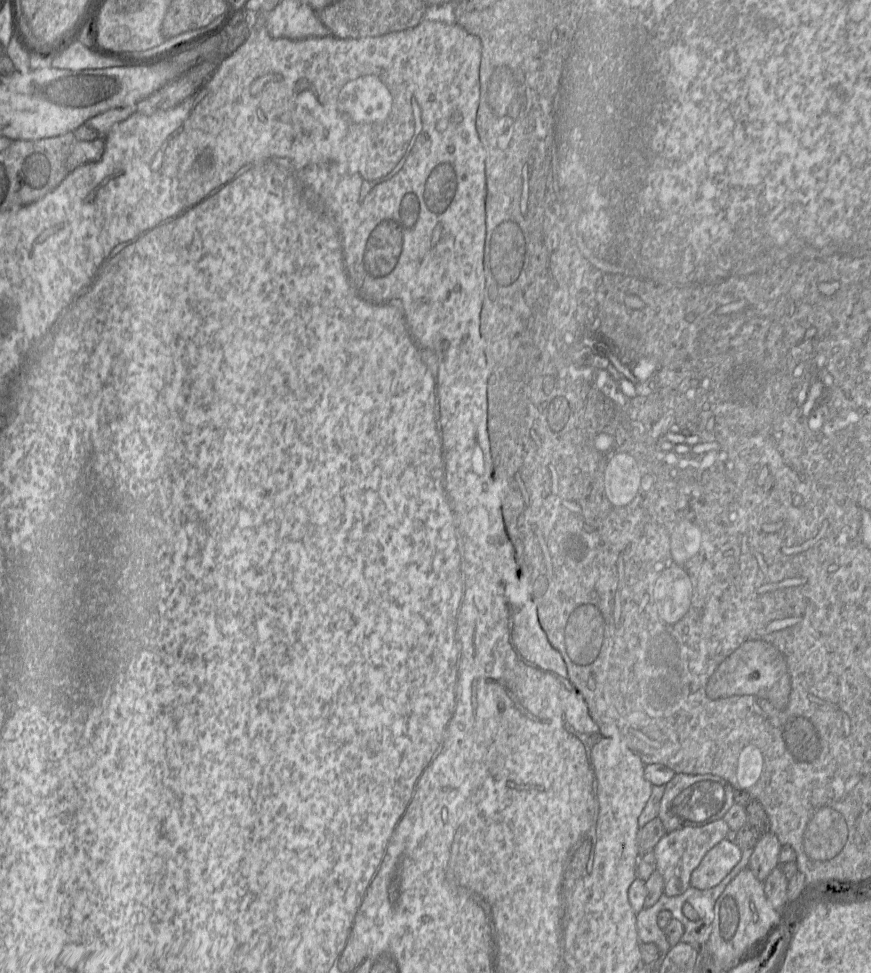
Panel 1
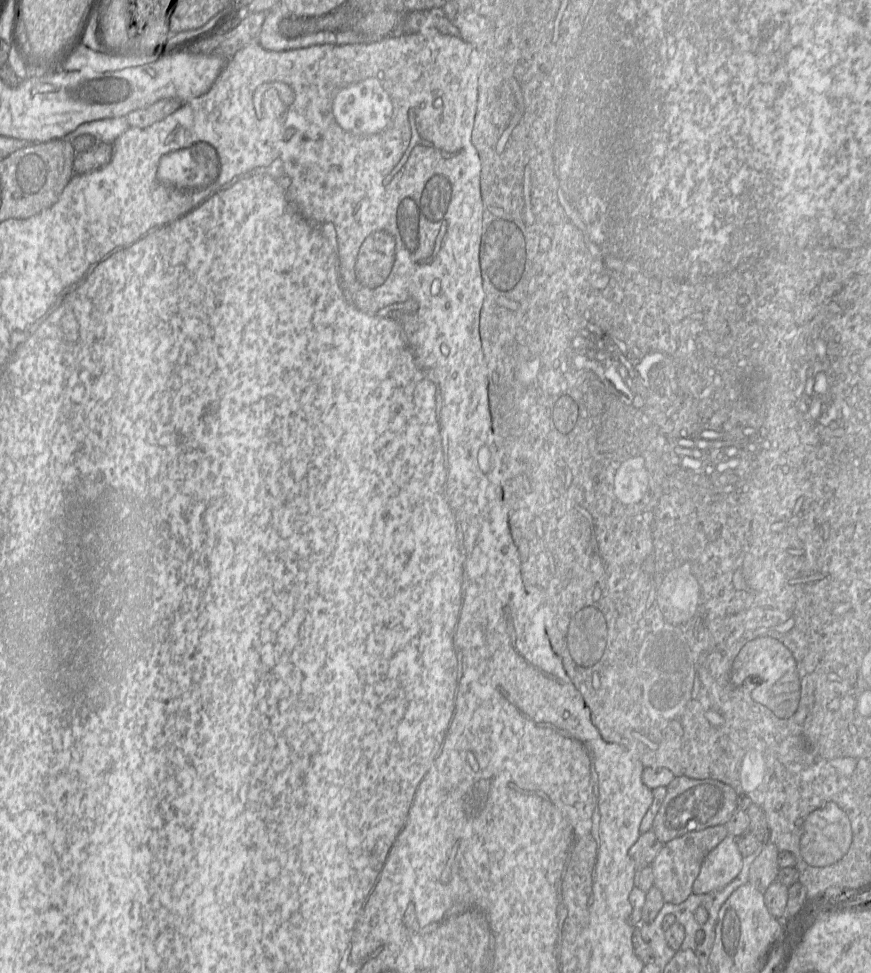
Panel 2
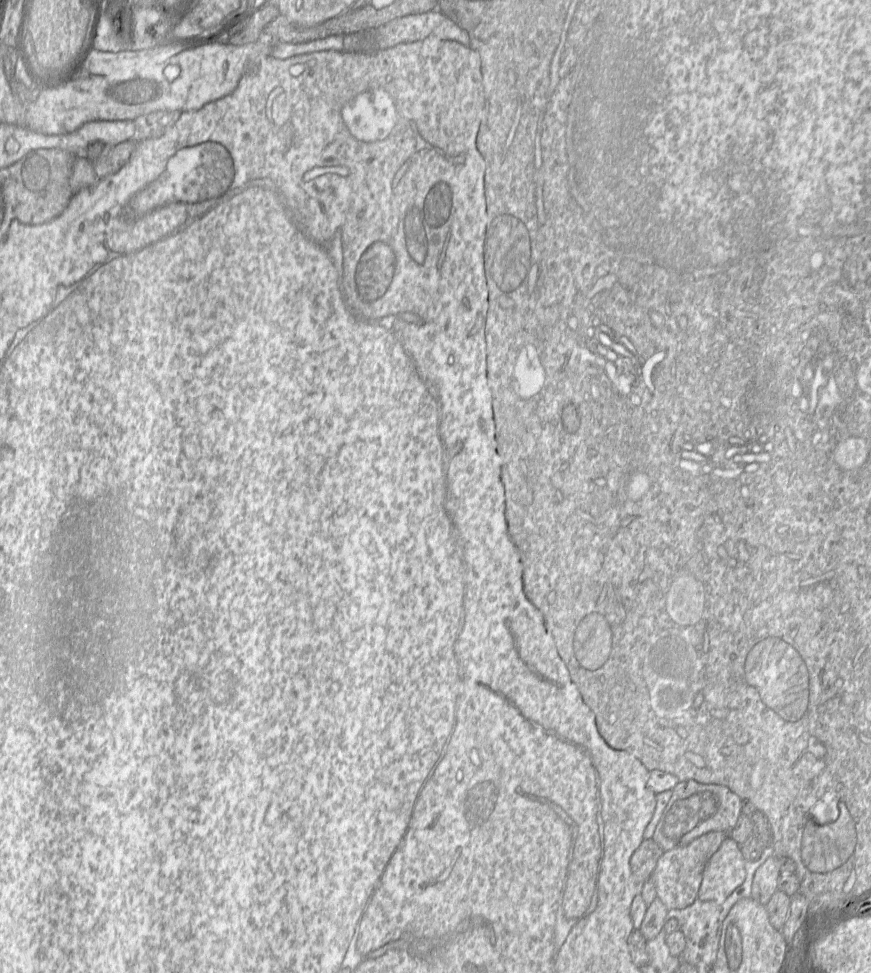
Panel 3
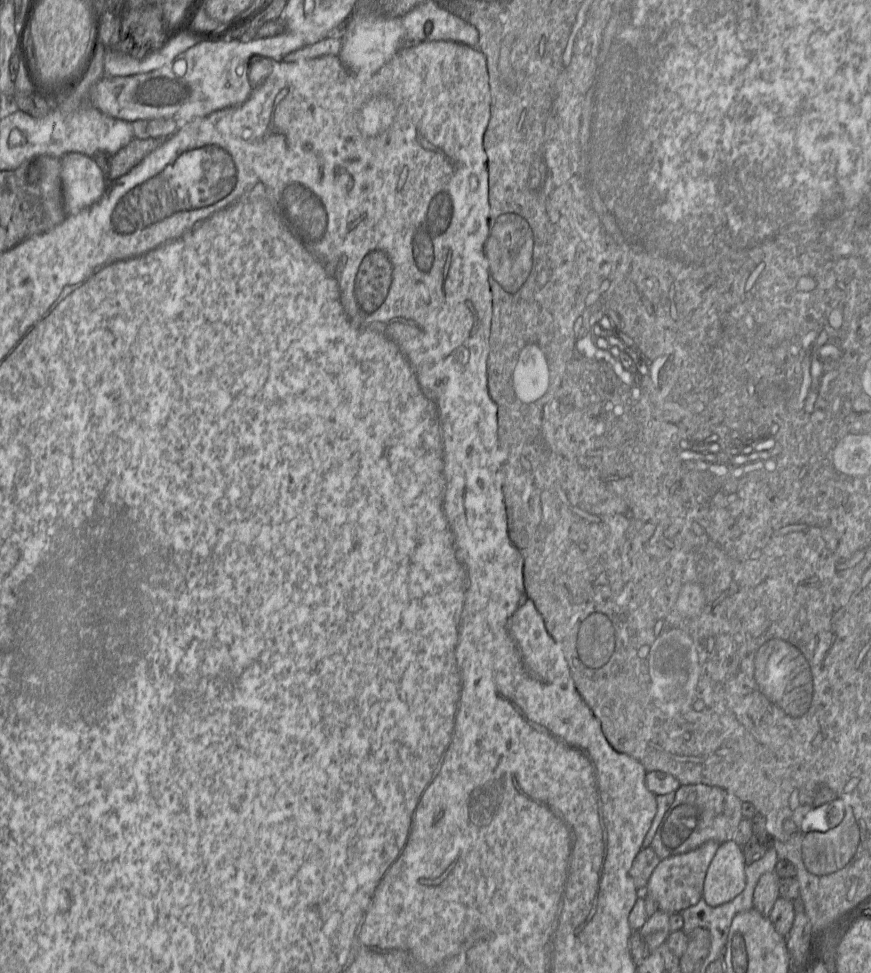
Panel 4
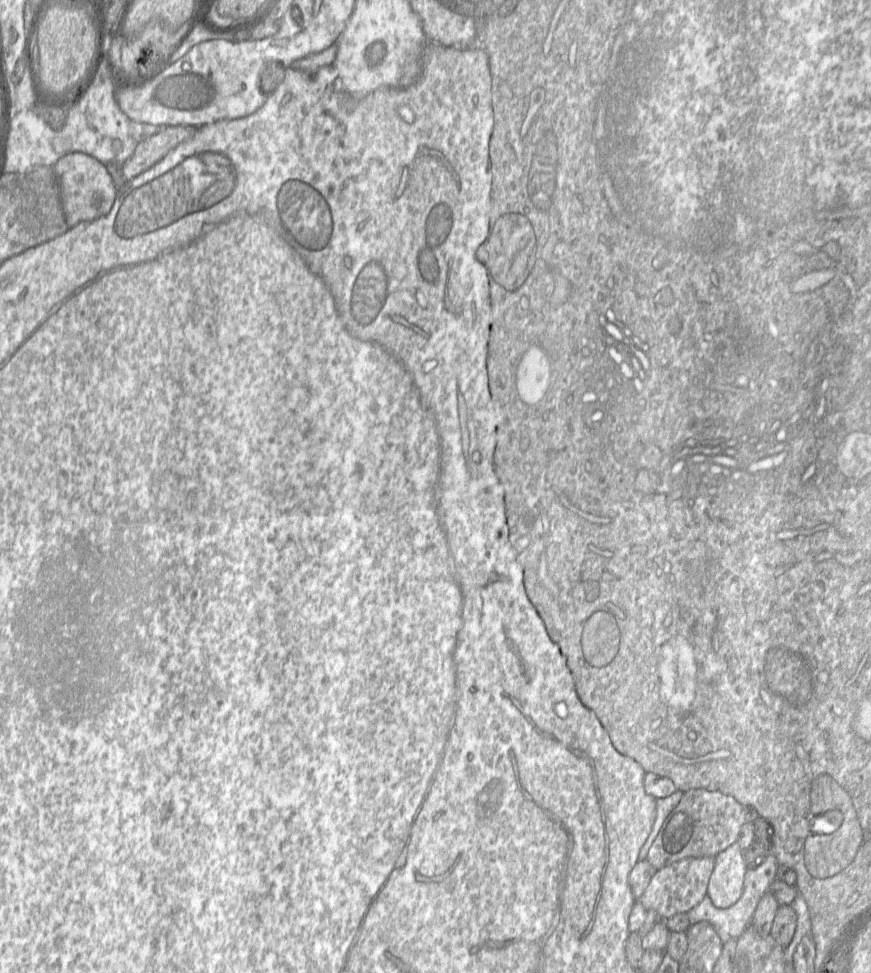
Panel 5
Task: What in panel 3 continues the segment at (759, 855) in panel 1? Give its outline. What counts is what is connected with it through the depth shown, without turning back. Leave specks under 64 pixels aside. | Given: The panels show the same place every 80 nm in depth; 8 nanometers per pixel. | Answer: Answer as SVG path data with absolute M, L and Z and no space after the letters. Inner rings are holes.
M773 855L769 857L755 872L751 897L766 906L773 894L778 890L780 878L780 860Z

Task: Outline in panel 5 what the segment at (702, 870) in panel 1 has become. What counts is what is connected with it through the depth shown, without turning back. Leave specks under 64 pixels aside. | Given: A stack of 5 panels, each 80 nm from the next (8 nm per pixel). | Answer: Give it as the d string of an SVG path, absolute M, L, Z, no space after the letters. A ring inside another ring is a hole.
M738 842L715 857L715 867L709 880L707 896L720 909L736 904L744 892L744 880L748 868L743 849Z

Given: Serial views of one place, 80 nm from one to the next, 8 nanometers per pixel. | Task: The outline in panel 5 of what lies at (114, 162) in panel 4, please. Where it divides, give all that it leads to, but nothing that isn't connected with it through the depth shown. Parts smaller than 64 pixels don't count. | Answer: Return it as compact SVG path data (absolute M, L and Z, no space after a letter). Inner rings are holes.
M192 125L167 126L138 142L133 155L122 164L122 173L130 181L150 169L180 143L190 139L196 131Z

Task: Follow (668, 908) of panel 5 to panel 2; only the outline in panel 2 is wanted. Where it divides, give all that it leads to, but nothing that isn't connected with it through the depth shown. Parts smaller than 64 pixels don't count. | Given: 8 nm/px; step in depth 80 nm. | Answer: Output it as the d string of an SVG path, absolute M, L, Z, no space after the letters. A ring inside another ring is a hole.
M726 825L712 826L692 831L665 843L652 863L655 886L662 892L665 902L680 904L693 893L693 884L698 877L706 856L729 836Z

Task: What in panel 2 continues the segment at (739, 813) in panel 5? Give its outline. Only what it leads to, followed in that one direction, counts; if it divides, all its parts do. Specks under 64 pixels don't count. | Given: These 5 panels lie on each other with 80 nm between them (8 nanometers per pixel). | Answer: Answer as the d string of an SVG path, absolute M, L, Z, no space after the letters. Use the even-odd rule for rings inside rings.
M677 776L667 786L667 795L653 821L653 830L665 844L692 831L726 825L739 809L737 796L734 788L718 780Z

